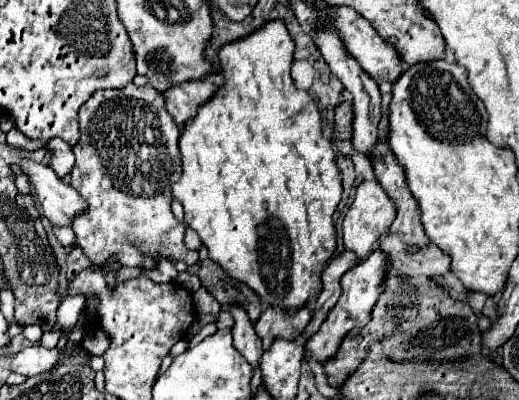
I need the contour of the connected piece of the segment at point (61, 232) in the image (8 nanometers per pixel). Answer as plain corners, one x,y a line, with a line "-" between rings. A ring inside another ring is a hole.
53,226
53,231
66,249
70,249
74,245
76,239
72,228

